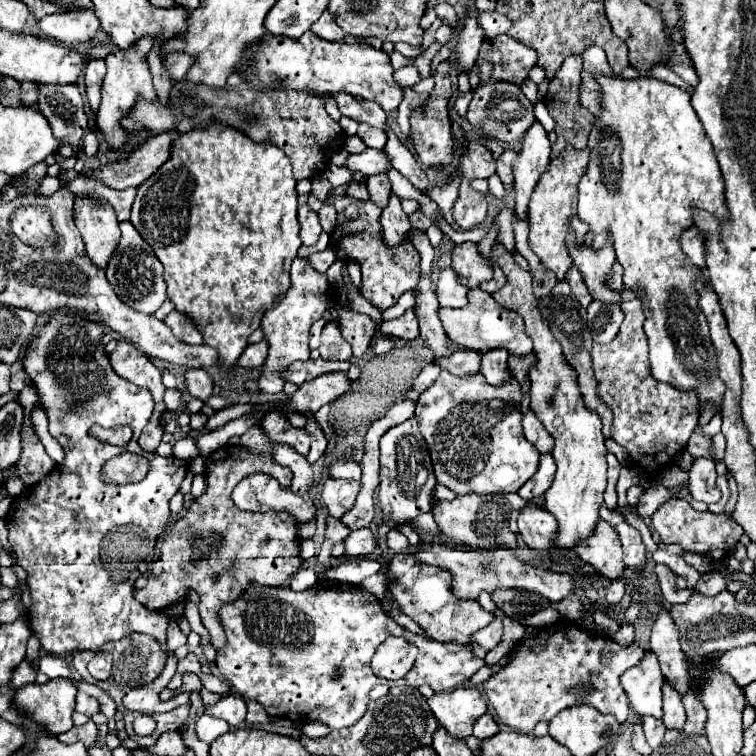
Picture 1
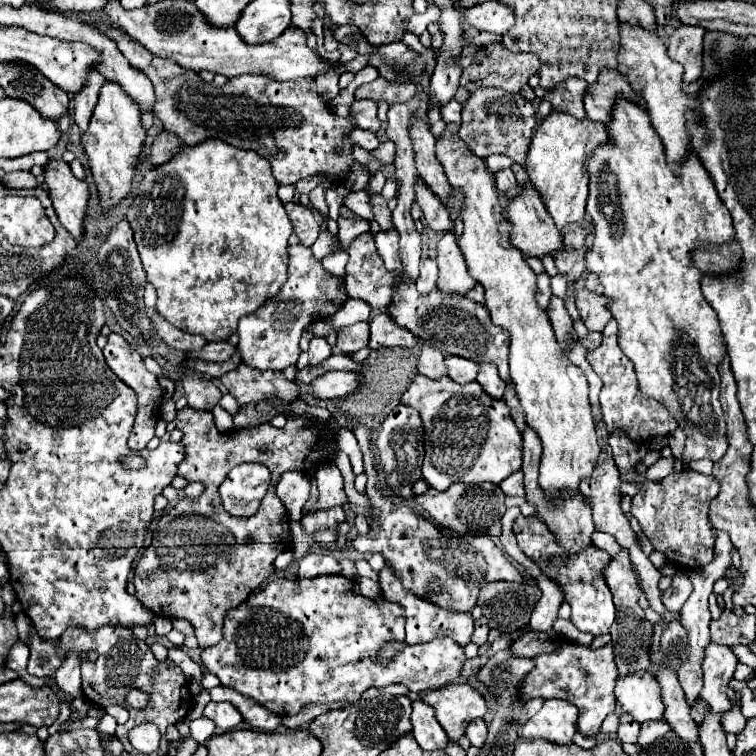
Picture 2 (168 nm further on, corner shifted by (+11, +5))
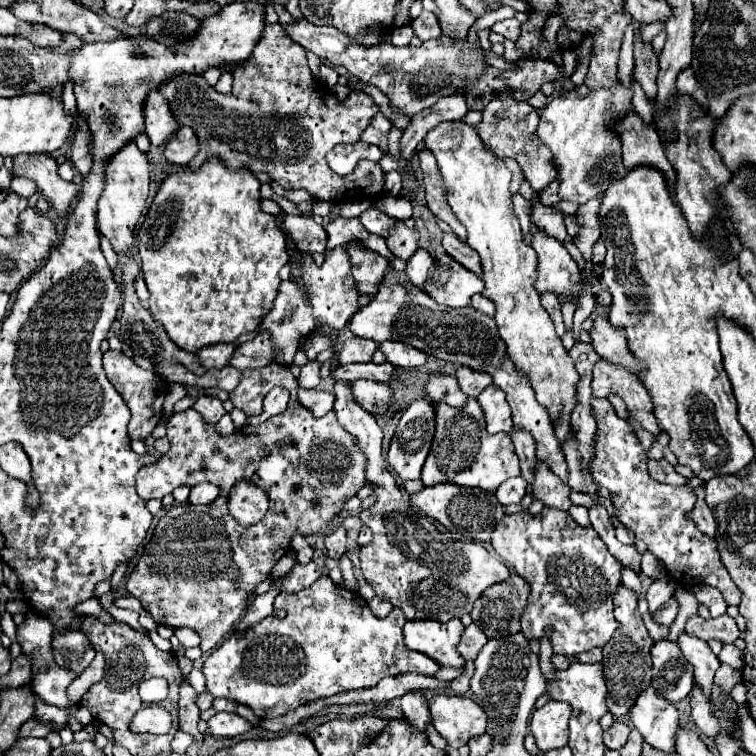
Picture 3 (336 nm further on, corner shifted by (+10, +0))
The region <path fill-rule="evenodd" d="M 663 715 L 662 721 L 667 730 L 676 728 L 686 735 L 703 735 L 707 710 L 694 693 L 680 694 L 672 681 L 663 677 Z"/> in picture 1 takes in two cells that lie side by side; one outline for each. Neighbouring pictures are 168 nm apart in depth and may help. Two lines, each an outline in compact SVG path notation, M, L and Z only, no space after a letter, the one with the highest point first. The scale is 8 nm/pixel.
M663 677L663 715L662 721L666 724L667 730L676 728L683 730L684 723L687 719L687 714L683 706L683 694L676 690L672 681Z
M690 691L683 695L682 700L687 719L681 732L686 735L703 735L707 719L706 708L695 698L694 693Z

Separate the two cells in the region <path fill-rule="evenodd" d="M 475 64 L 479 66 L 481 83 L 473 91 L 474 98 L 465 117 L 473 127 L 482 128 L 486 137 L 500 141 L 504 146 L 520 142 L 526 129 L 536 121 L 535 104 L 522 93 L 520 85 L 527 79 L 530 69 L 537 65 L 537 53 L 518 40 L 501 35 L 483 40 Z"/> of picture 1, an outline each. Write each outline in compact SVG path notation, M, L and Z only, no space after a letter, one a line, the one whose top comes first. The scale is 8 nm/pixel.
M508 35L483 40L477 62L481 82L505 80L521 85L530 69L537 65L534 49L513 40Z
M490 79L478 84L473 95L474 98L472 98L465 116L468 122L473 127L482 128L486 137L500 141L504 146L520 142L526 129L530 128L533 121L536 121L534 117L535 104L526 98L518 84Z

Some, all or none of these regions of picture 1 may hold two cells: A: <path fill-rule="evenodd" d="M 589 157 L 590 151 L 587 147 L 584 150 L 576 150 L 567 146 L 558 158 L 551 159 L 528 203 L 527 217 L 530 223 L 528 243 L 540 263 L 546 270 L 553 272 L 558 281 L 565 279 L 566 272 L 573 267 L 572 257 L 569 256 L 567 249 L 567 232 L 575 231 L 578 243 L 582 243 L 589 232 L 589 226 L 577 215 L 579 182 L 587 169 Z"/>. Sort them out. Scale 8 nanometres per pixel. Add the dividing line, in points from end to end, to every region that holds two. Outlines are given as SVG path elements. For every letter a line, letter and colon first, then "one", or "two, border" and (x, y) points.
A: one

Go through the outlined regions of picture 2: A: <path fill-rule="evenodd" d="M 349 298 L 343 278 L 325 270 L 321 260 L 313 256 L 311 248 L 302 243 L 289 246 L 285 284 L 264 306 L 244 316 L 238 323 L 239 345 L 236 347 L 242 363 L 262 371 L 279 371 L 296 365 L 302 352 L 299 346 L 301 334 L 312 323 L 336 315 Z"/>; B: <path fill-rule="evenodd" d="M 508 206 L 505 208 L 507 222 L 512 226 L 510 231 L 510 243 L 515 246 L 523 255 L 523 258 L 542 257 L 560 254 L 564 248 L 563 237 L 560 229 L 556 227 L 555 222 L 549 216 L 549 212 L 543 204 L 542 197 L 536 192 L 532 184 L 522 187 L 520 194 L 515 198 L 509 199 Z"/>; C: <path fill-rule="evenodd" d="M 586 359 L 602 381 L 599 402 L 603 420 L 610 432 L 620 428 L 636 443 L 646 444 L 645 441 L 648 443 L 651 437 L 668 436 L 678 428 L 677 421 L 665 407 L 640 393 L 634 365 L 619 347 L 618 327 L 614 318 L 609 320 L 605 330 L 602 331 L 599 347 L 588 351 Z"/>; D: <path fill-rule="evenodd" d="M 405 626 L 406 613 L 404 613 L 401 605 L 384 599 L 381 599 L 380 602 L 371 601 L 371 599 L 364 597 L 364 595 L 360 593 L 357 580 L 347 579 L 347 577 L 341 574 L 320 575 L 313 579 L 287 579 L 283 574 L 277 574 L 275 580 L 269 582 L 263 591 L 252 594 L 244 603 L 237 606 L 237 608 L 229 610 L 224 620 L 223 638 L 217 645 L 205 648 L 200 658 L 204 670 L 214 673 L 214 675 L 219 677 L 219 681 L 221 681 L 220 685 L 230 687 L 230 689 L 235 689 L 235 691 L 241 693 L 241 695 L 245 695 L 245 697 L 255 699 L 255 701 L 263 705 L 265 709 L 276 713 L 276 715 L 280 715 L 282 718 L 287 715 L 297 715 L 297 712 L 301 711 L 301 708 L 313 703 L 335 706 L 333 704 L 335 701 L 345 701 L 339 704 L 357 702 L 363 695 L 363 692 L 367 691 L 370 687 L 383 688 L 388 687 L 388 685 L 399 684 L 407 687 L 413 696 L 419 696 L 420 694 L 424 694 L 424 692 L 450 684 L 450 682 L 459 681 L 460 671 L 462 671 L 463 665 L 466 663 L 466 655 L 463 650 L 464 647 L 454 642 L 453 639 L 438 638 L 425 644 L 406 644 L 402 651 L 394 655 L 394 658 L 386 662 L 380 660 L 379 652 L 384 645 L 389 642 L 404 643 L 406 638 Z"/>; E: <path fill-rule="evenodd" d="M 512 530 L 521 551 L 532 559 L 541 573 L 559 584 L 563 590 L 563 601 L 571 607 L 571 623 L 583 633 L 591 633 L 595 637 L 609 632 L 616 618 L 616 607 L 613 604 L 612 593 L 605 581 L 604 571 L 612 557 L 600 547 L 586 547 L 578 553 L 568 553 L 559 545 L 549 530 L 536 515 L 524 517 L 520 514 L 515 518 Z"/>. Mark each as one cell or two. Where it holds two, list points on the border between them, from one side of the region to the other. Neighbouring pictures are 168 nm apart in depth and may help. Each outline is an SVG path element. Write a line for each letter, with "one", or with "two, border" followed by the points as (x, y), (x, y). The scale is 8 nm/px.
A: one
B: one
C: one
D: one
E: one

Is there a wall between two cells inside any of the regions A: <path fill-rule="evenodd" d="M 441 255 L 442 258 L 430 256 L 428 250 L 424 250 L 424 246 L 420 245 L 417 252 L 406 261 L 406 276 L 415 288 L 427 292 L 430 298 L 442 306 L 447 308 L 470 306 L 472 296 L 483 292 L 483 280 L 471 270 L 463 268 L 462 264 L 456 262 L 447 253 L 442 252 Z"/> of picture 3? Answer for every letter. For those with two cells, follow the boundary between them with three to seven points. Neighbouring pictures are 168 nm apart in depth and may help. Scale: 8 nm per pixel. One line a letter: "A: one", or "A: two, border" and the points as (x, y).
A: two, border (436, 257), (423, 285), (424, 290)

